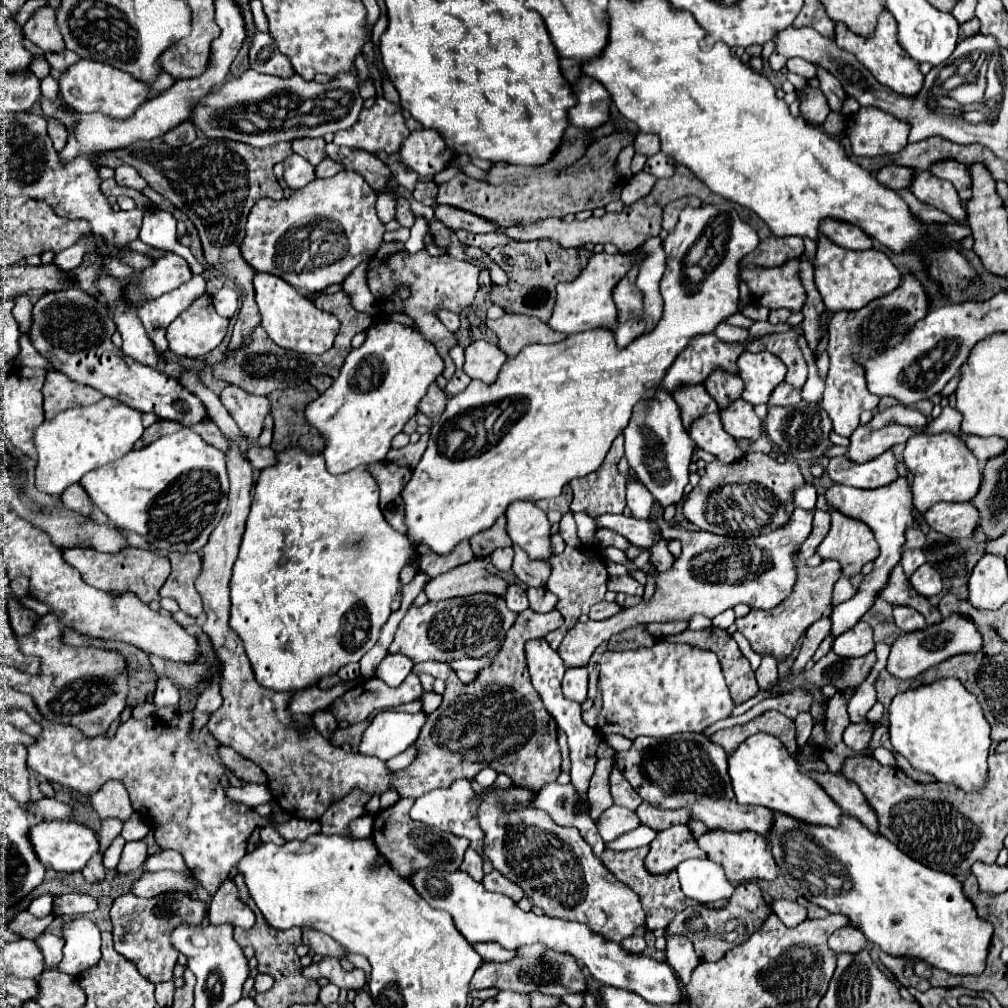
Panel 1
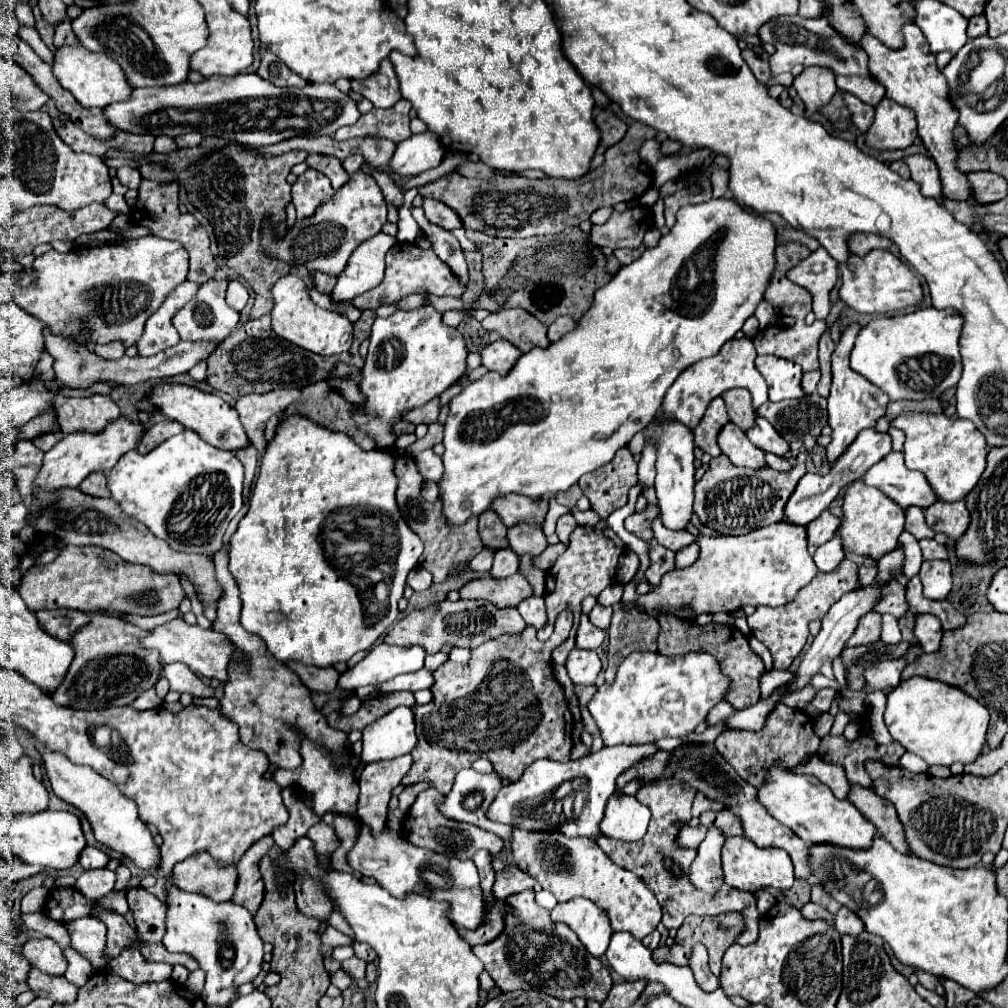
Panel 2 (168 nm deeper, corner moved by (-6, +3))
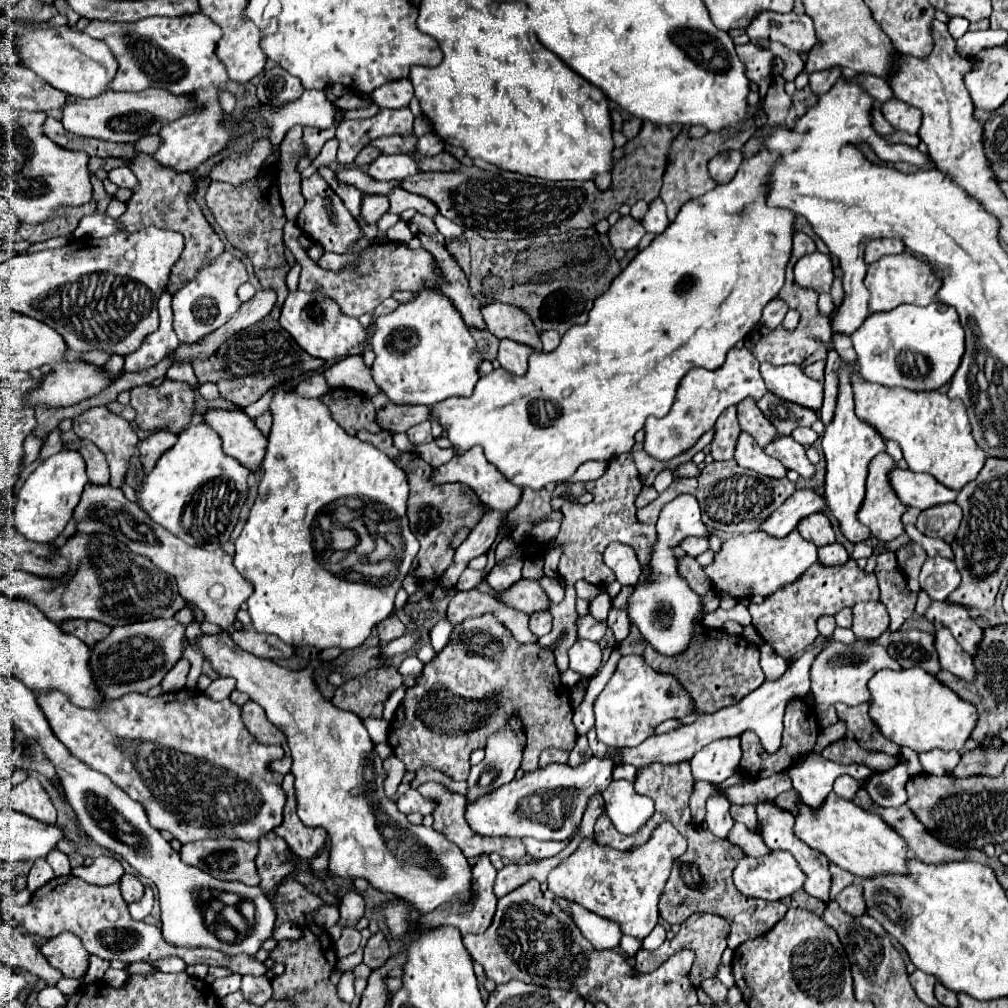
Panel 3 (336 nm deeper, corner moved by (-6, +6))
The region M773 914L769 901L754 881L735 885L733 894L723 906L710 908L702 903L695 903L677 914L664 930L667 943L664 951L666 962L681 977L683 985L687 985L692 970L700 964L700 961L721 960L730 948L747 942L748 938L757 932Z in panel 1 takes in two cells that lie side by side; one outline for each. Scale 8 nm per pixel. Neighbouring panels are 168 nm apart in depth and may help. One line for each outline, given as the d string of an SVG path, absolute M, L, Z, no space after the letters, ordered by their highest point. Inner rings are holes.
M749 881L735 885L733 894L723 906L710 908L702 903L695 903L677 914L667 929L671 934L687 936L693 943L700 961L715 962L721 960L730 948L747 942L773 914L773 909L760 887L754 881Z
M668 929L664 930L666 949L666 962L681 977L683 985L689 983L692 970L700 964L700 958L697 956L693 943L687 936L682 934L671 934Z

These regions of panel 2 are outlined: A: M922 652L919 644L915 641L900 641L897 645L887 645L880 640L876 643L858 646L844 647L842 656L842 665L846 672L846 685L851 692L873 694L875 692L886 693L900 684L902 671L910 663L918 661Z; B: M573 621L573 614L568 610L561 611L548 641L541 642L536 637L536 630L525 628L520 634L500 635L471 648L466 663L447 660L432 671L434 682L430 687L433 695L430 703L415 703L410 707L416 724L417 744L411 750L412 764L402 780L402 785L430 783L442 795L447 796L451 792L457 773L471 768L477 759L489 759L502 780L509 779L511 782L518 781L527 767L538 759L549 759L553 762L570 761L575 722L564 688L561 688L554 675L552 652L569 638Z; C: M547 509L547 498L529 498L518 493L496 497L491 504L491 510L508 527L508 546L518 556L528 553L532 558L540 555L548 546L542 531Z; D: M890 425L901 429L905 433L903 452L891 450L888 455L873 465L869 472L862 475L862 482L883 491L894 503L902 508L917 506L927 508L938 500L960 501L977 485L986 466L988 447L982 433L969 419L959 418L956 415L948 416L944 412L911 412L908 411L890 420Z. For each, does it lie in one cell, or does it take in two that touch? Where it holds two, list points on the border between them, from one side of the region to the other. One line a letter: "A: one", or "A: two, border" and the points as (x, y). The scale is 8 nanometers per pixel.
A: two, border (914, 642), (902, 657), (882, 659), (868, 666), (862, 672), (862, 692)
B: one
C: two, border (541, 526), (537, 523), (524, 521), (513, 524), (508, 528)
D: two, border (903, 451), (903, 462), (910, 469), (916, 469), (924, 475), (938, 499)

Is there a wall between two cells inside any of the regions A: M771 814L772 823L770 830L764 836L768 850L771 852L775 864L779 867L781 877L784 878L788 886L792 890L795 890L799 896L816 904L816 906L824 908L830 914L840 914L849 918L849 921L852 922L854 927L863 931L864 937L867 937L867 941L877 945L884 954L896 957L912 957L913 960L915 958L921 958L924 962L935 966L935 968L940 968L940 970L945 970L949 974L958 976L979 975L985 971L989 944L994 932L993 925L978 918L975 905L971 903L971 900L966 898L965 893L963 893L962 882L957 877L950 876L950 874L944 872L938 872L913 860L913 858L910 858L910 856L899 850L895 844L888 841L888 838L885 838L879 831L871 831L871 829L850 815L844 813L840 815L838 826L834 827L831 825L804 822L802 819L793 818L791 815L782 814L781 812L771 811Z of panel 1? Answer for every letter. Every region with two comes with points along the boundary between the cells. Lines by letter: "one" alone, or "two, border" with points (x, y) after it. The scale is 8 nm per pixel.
A: one

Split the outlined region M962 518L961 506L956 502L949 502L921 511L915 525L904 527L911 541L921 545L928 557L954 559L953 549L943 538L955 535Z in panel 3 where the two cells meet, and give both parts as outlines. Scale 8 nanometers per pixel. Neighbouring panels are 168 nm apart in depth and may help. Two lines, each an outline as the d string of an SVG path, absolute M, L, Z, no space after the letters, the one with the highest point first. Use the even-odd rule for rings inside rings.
M949 502L921 511L915 526L926 536L945 538L950 534L955 535L962 518L961 506L956 502Z
M915 525L904 526L905 532L914 544L921 545L928 557L942 556L942 558L954 559L953 549L943 538L926 536L919 532Z

